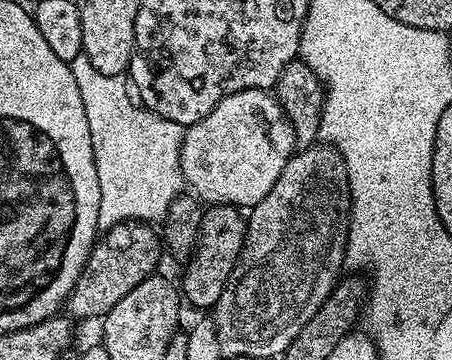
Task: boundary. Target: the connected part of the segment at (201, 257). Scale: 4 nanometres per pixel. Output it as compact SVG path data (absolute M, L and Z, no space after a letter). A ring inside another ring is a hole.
M217 203L209 206L202 217L200 239L196 242L196 254L188 260L184 271L182 295L196 307L215 308L230 281L240 250L244 248L244 238L248 236L246 215L239 207L230 203Z

